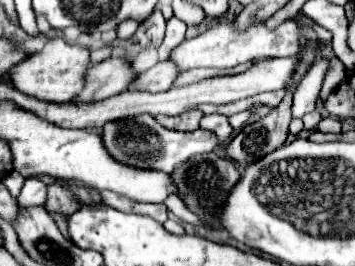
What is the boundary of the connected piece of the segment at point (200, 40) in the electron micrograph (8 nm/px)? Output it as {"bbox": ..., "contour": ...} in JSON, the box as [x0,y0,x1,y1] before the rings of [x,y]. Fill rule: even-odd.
{"bbox":[170,21,300,71],"contour":[[[294,21],[282,23],[278,29],[270,31],[266,25],[250,27],[248,31],[234,31],[232,23],[216,23],[214,27],[204,29],[192,39],[184,39],[174,51],[170,53],[170,61],[176,65],[178,71],[188,71],[194,67],[216,67],[216,69],[230,69],[246,61],[258,61],[268,57],[296,57],[300,51],[300,31]]]}

